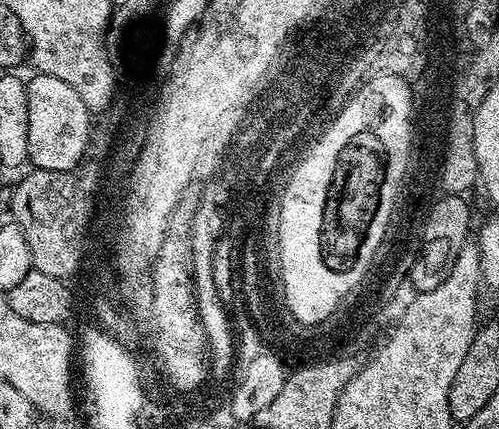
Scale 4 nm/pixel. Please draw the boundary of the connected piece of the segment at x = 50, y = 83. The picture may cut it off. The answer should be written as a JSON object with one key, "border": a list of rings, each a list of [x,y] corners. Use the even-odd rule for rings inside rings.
{"border":[[[40,72],[28,79],[29,123],[27,124],[27,152],[29,162],[38,170],[73,172],[84,160],[89,141],[89,109],[79,100],[79,92],[55,76]]]}

